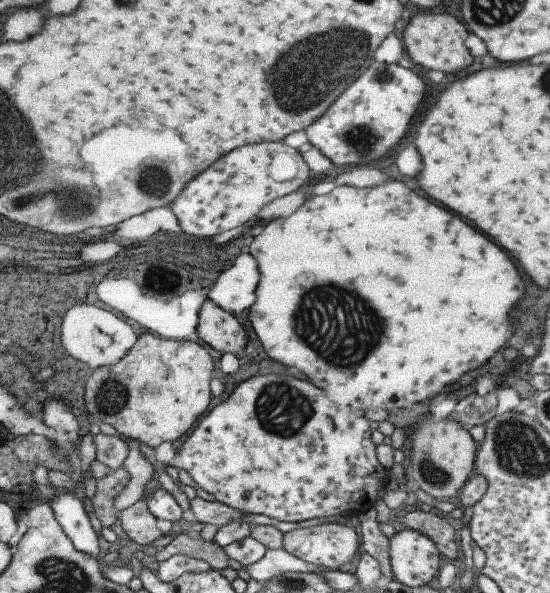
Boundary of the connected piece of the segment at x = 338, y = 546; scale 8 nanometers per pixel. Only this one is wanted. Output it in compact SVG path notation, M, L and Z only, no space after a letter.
M323 523L307 528L294 529L285 533L284 546L290 554L306 562L324 566L326 569L337 569L350 564L358 550L360 550L360 536L354 528L343 526L340 523Z

